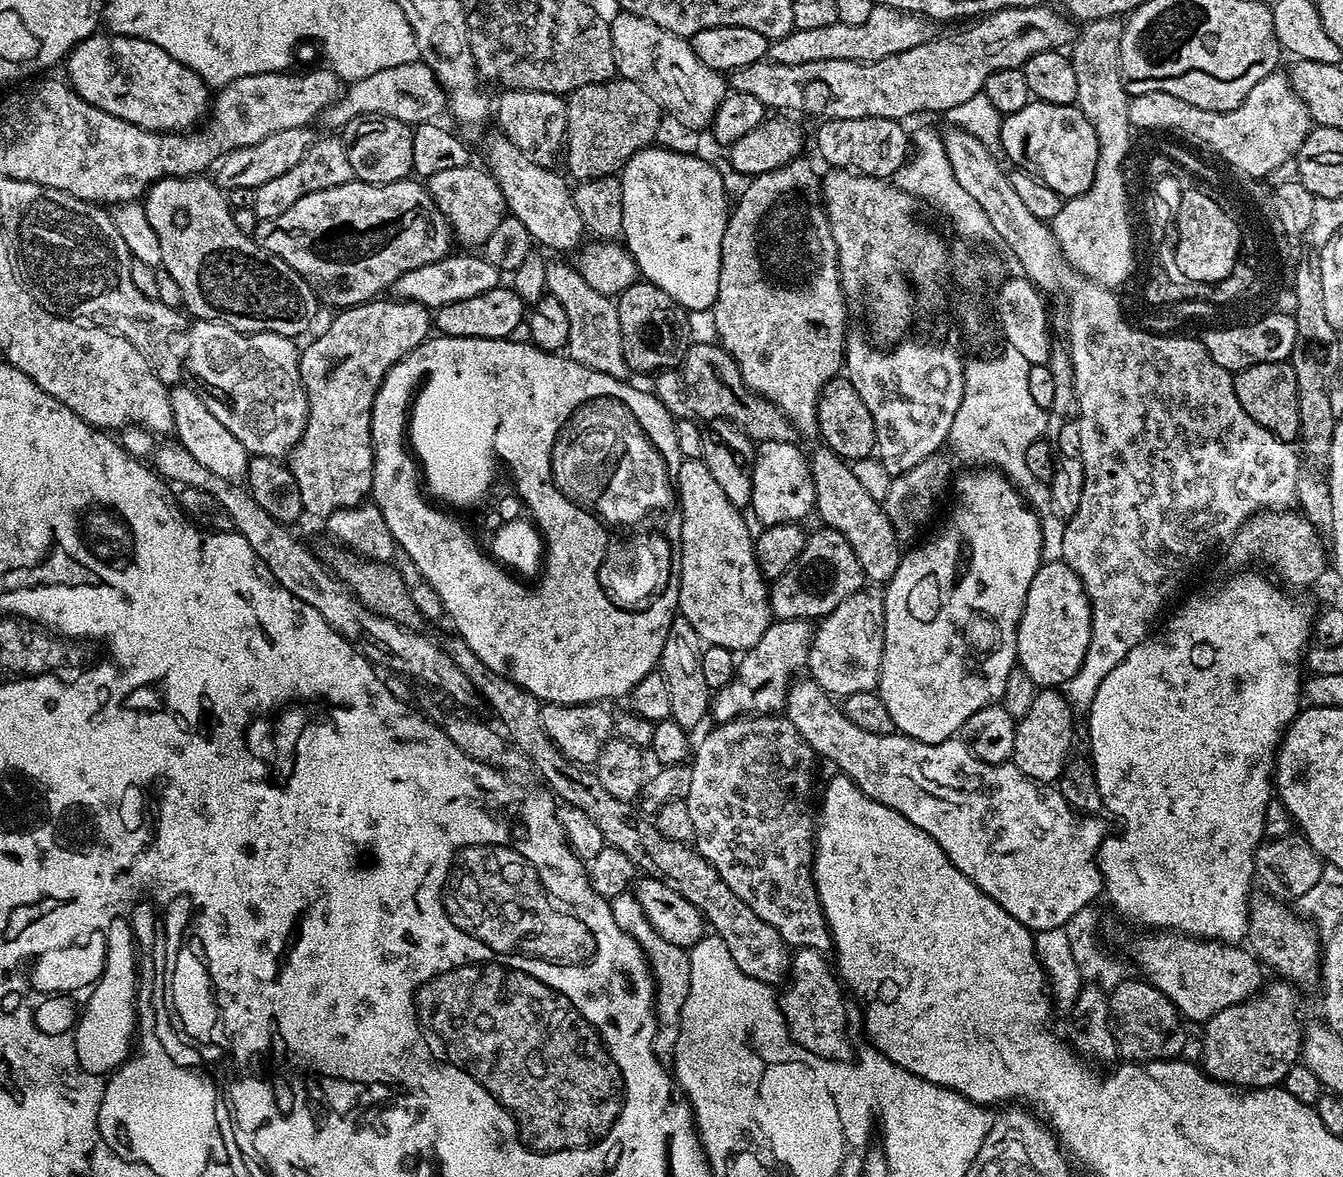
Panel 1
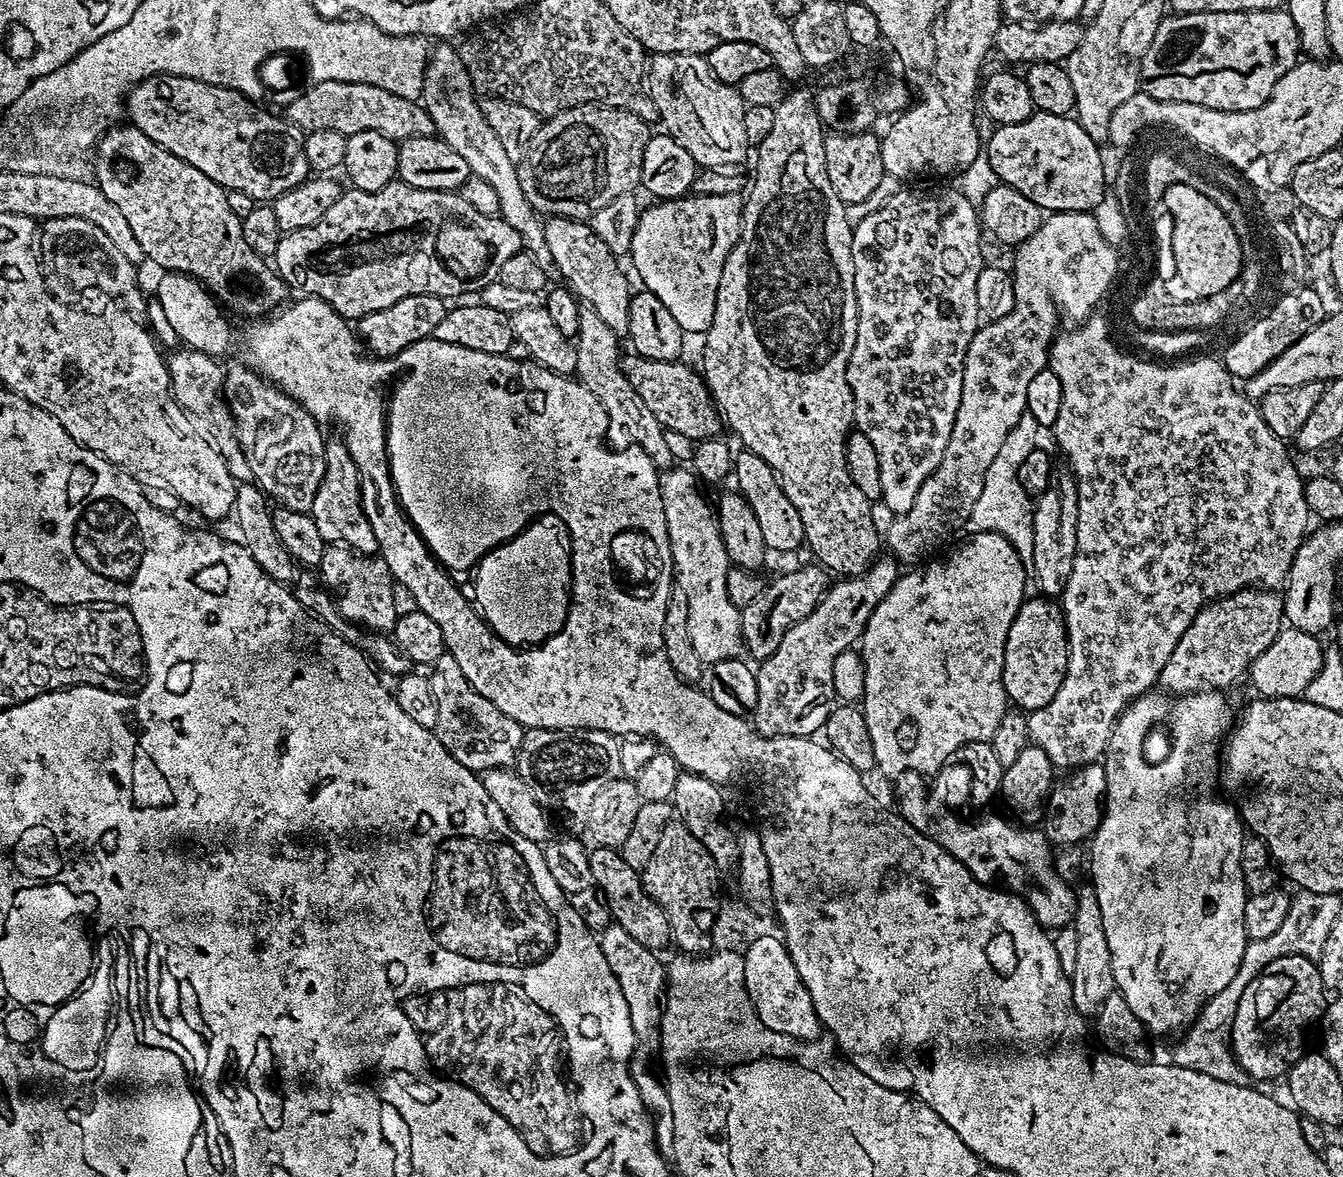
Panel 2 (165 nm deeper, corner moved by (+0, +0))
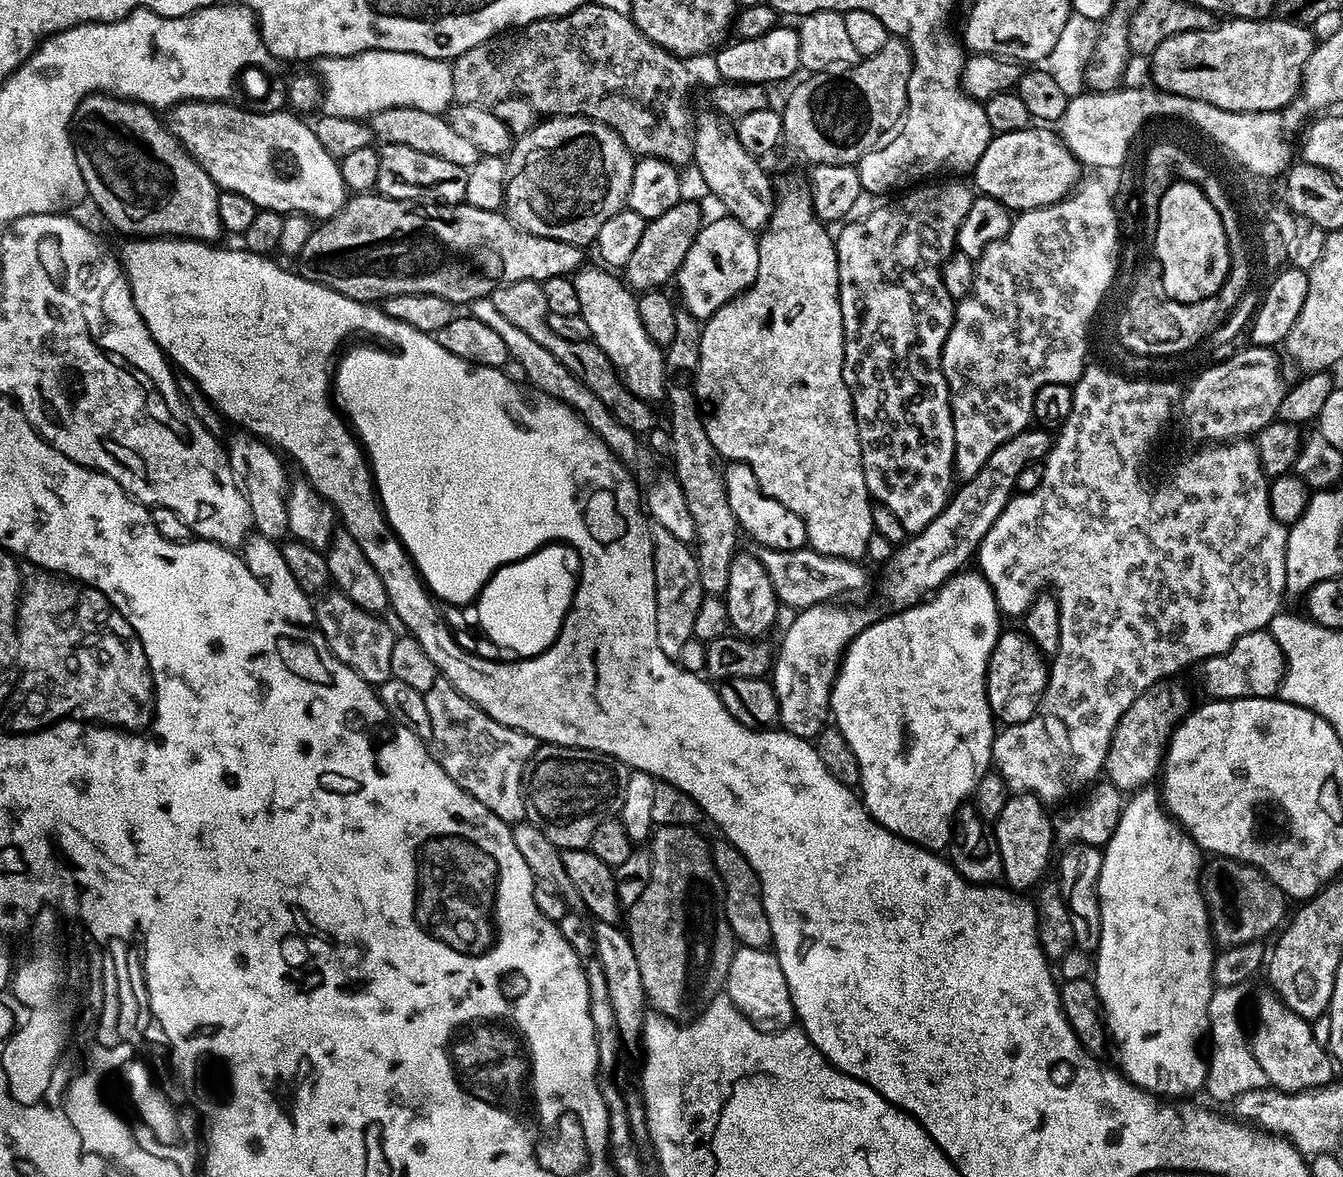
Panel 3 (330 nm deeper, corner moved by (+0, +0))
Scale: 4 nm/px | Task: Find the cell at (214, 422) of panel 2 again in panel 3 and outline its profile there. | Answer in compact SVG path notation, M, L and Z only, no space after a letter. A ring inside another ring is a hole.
M247 434L236 435L240 436L226 444L230 474L234 474L234 482L250 506L253 529L261 536L277 542L283 541L289 535L286 510L290 476L284 473L285 461L281 453L265 440L258 440Z

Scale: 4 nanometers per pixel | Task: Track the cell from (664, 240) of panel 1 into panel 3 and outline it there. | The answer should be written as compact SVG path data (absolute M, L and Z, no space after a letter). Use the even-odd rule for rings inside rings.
M721 215L721 220L712 220L703 225L686 258L676 271L674 284L680 287L679 303L689 317L701 322L713 316L726 302L741 296L758 274L758 236L746 226L733 220L731 216Z

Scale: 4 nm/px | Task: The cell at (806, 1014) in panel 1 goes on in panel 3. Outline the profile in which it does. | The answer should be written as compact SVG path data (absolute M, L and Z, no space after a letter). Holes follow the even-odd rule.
M740 946L733 951L726 981L726 995L749 1022L766 1032L791 1028L796 1020L796 1007L792 1005L786 974L782 974L782 966L775 951L768 948Z

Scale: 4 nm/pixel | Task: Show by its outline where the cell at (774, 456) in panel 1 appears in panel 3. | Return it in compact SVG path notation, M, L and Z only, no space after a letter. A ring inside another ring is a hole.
M728 462L723 465L724 481L726 482L726 498L730 498L730 510L734 510L734 518L741 529L744 528L760 543L761 549L798 550L808 543L806 526L794 510L786 510L782 502L770 498L758 486L758 478L754 478L754 470L745 464Z

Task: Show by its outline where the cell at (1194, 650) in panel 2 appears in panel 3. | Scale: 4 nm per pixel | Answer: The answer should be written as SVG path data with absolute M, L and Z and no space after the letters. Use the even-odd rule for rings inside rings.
M1175 679L1160 680L1150 686L1134 702L1130 710L1122 714L1118 726L1112 735L1110 750L1106 754L1103 775L1120 793L1131 794L1157 779L1162 768L1162 757L1168 747L1168 739L1176 725L1188 715L1188 692Z

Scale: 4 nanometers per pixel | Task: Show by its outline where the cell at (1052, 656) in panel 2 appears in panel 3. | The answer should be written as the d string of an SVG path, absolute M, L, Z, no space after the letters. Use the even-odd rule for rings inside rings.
M1001 631L998 642L990 654L988 673L986 673L986 694L993 717L1001 725L1021 724L1036 712L1044 696L1050 675L1046 658L1036 649L1036 643L1023 631Z

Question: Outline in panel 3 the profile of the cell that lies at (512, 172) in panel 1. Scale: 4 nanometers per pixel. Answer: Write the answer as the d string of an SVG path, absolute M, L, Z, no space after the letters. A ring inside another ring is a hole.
M600 266L588 267L581 267L571 279L574 290L578 290L579 316L585 319L589 326L591 343L601 348L606 358L610 358L621 382L635 396L649 402L663 401L665 349L655 344L650 334L646 334L642 318L638 318L637 297L619 275Z

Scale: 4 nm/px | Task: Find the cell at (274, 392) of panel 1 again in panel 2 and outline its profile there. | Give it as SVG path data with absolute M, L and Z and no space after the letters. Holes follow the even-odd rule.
M247 363L227 365L224 368L224 400L236 423L238 442L250 462L252 480L260 485L264 495L271 498L279 507L295 512L311 513L312 503L318 486L324 477L324 446L321 425L294 398L290 398L281 388L264 379L255 368Z

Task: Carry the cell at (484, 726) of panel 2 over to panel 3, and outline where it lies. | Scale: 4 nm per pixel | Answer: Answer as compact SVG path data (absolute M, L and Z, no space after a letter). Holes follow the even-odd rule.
M438 678L430 690L424 692L427 713L430 714L433 736L430 751L436 761L454 778L466 794L478 798L486 810L498 814L509 826L523 821L524 811L524 767L536 753L538 742L533 736L513 728L502 726L490 714L486 714L474 702L470 702L450 681Z

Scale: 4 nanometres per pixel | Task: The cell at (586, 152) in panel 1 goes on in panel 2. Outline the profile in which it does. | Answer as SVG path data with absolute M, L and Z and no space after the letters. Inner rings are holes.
M579 104L573 108L568 108L565 112L560 112L557 116L549 116L540 125L540 129L534 134L534 138L530 138L530 142L524 151L524 159L516 165L516 173L518 174L518 182L522 184L522 190L530 206L537 214L543 214L545 217L565 216L571 220L587 221L602 206L606 206L606 202L612 202L614 198L618 198L618 194L626 194L632 192L640 183L640 171L642 170L642 154L646 154L646 142L650 135L649 121L643 120L638 114L627 112L625 108L610 108L602 104Z

